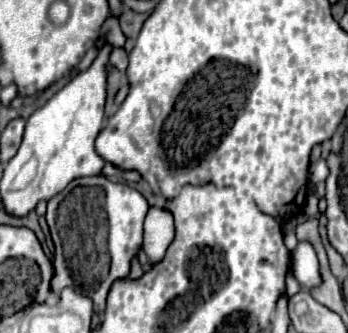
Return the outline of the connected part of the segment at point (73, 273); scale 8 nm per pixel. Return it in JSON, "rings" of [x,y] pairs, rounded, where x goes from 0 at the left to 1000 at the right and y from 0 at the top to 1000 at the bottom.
{"rings":[[[287,529],[287,559],[276,541],[224,535],[201,559],[190,559],[172,583],[138,601],[132,631],[132,667],[149,697],[149,721],[161,739],[155,757],[155,829],[149,829],[149,871],[172,877],[190,859],[230,865],[224,877],[247,883],[270,907],[270,931],[293,937],[305,919],[305,889],[316,871],[316,853],[333,835],[368,829],[374,811],[374,775],[391,769],[402,733],[408,733],[408,673],[420,655],[420,637],[431,631],[425,601],[368,553],[316,547],[310,535]]]}

